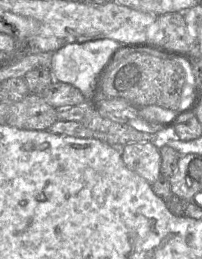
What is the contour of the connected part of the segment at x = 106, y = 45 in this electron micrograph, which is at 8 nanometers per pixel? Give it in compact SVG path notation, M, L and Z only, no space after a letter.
M113 39L67 44L53 53L50 71L54 80L76 87L88 99L94 77L118 46Z

